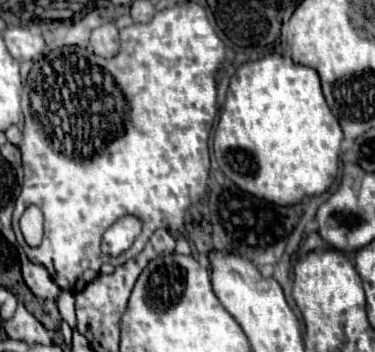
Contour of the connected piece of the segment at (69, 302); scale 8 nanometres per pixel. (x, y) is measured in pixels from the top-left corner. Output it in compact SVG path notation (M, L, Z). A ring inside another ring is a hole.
M63 291L57 299L57 305L59 305L59 313L61 313L63 321L67 321L71 329L75 329L75 297L71 293Z

